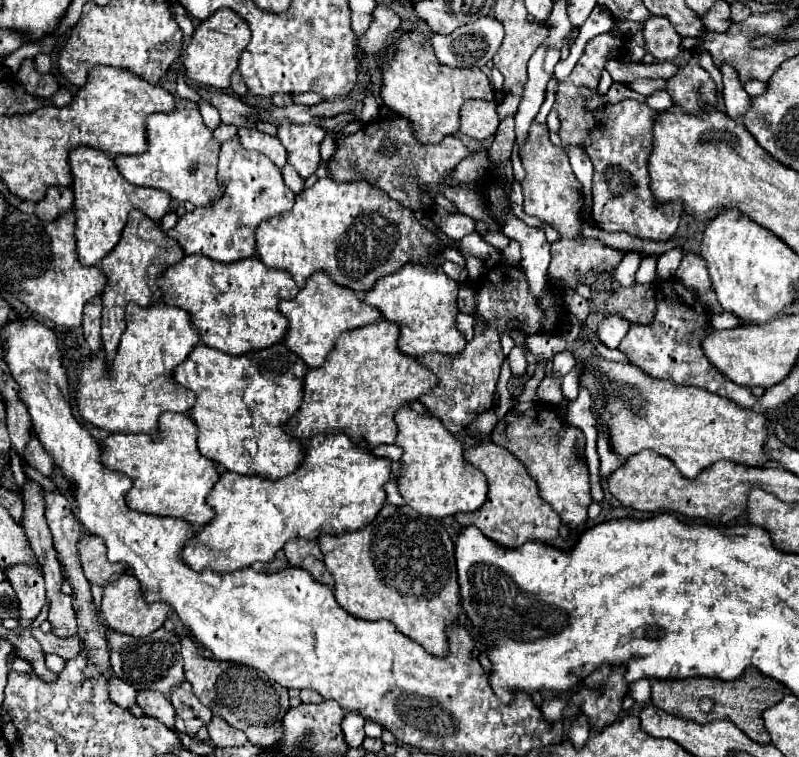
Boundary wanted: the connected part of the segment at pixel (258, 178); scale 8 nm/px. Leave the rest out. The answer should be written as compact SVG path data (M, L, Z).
M239 138L227 140L225 144L221 144L221 154L219 154L219 180L225 184L225 194L223 198L195 208L193 212L185 212L177 226L167 230L167 236L177 240L183 248L185 254L205 254L217 262L237 262L243 258L251 258L255 254L255 230L263 220L269 220L273 216L281 216L285 212L289 212L295 204L295 194L285 186L283 178L281 178L281 170L263 154L257 152L249 152L241 146Z

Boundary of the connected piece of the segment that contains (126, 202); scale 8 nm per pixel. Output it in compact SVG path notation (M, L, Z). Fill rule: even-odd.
M79 146L69 154L69 166L73 172L73 196L75 196L75 216L77 216L77 254L79 262L83 266L97 266L103 256L107 256L127 222L127 216L131 210L141 210L145 212L151 220L161 222L161 218L169 212L171 196L167 192L161 192L157 188L143 188L127 182L117 166L115 160L97 148L87 148Z

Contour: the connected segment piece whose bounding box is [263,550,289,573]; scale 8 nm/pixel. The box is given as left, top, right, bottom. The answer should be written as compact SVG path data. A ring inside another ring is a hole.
M280 550L273 561L264 564L263 570L268 573L274 573L279 570L282 570L284 568L287 568L289 566L289 563L287 561L287 558L283 552L283 550Z

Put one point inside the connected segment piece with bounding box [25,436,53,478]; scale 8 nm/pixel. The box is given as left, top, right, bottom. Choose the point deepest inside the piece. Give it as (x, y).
(34, 454)

